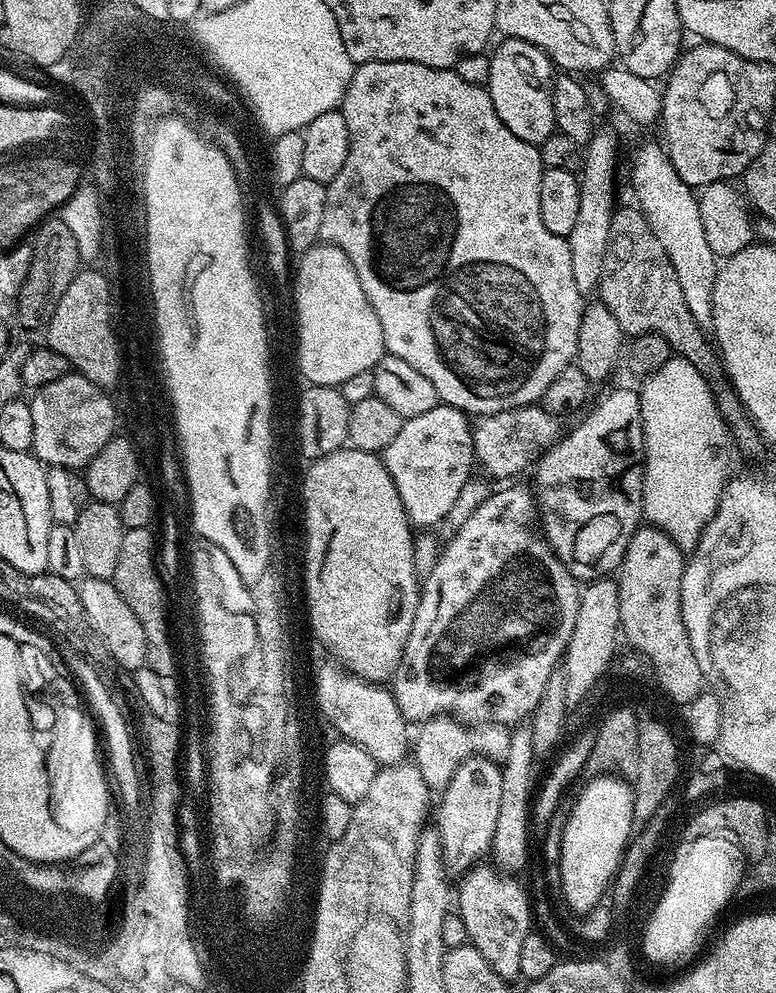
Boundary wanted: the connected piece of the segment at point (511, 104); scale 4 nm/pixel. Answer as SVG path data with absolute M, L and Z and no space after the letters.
M507 38L499 42L501 44L496 49L493 47L490 52L490 74L486 85L490 102L494 102L498 118L506 122L506 130L522 138L522 142L538 146L557 131L552 101L553 62L542 49L530 42Z

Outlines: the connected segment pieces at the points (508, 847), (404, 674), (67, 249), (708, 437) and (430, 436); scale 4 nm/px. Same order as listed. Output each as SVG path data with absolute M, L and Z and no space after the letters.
M516 726L511 729L510 750L502 762L502 799L498 806L498 822L494 822L494 838L490 849L490 860L500 872L519 874L528 864L528 836L530 837L530 809L534 799L534 780L532 784L532 762L534 755L531 748L531 730L528 726Z
M516 484L513 488L504 488L501 492L493 491L491 496L486 498L484 502L470 515L470 518L463 523L462 528L458 530L453 537L450 537L447 542L439 549L439 556L434 563L428 577L422 580L422 587L420 589L420 601L418 602L418 610L414 614L414 626L410 626L410 638L404 647L404 653L400 659L400 665L396 668L396 675L390 681L390 691L396 697L398 708L401 714L404 715L408 722L423 722L425 720L433 720L436 716L454 716L457 720L469 725L475 726L478 724L503 724L505 726L516 726L521 722L527 721L532 716L539 700L543 696L543 691L546 690L546 684L549 679L557 671L558 665L561 663L565 650L568 648L570 642L570 634L574 634L574 618L578 618L578 606L580 605L581 589L578 587L578 581L566 570L566 566L552 553L551 546L548 545L547 540L544 539L541 529L538 527L538 513L536 511L536 497L531 487Z
M63 218L41 220L30 243L32 261L30 270L26 274L26 282L22 282L22 290L16 299L14 316L15 319L20 319L20 324L24 328L43 329L52 319L62 294L66 294L70 282L74 282L76 275L82 270L82 264L80 264L82 257L78 250L78 242L74 239L74 234L66 227Z
M671 358L665 362L665 365L661 369L645 379L642 386L644 388L641 387L639 389L640 417L642 418L642 426L644 427L644 510L642 516L651 527L661 528L677 546L685 550L691 550L696 547L696 543L700 541L702 530L708 525L712 515L716 513L716 508L719 506L720 499L724 493L725 483L730 476L728 464L724 461L724 455L727 454L728 448L730 452L728 425L724 423L724 417L716 409L716 398L709 381L705 380L704 375L688 360Z
M437 402L434 410L403 421L394 442L384 448L382 459L386 470L398 490L409 522L417 529L435 529L473 475L472 430L469 413Z

